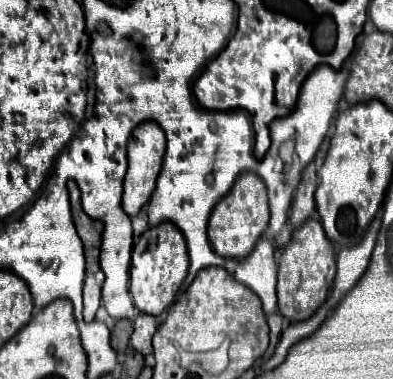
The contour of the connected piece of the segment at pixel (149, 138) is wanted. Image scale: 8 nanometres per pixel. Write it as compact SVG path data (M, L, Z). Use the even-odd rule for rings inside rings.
M142 123L134 129L130 141L128 141L128 173L124 179L124 195L122 195L122 209L134 217L138 211L148 203L154 187L158 173L162 169L162 157L166 151L166 137L164 131L156 123Z

